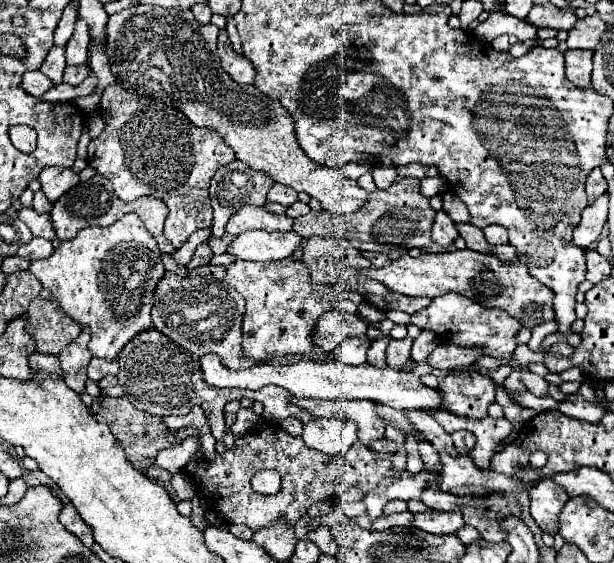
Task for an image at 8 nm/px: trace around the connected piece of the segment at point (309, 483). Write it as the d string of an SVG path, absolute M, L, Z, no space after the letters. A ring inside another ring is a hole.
M265 423L255 433L247 433L243 437L235 437L233 449L225 449L223 453L215 453L213 459L207 459L205 453L203 453L203 447L199 445L197 453L189 459L189 463L185 465L183 473L197 485L199 493L207 499L209 507L215 509L227 523L243 523L249 529L259 531L259 529L267 527L271 523L271 519L279 519L279 517L287 517L287 521L293 525L297 519L301 519L307 513L307 509L313 503L329 501L339 491L347 491L351 487L369 491L369 489L379 485L379 481L387 475L389 467L391 467L391 457L381 459L377 453L369 451L367 447L353 447L347 453L333 455L333 457L331 455L321 455L319 451L309 451L309 447L305 447L301 437L289 435L277 423ZM263 469L275 469L281 475L281 493L277 493L277 495L261 495L261 493L255 493L251 489L251 477L257 471L263 471Z

